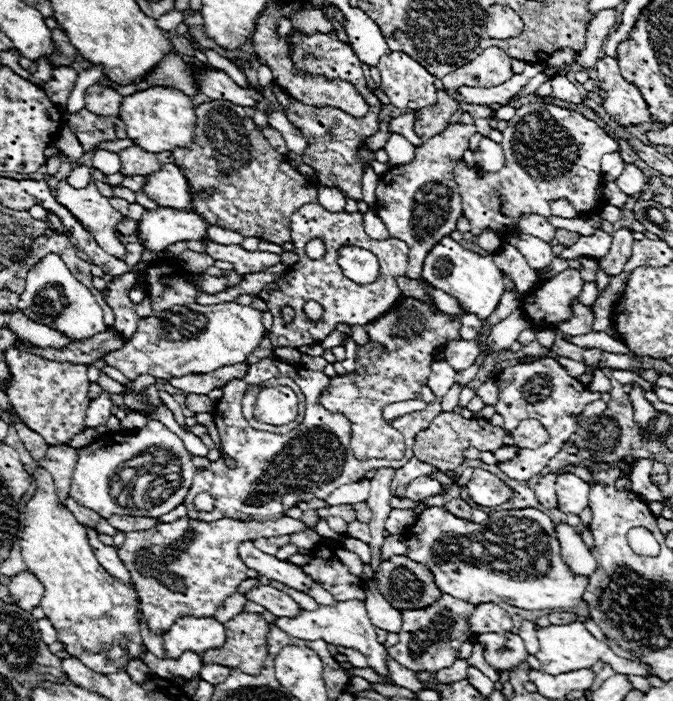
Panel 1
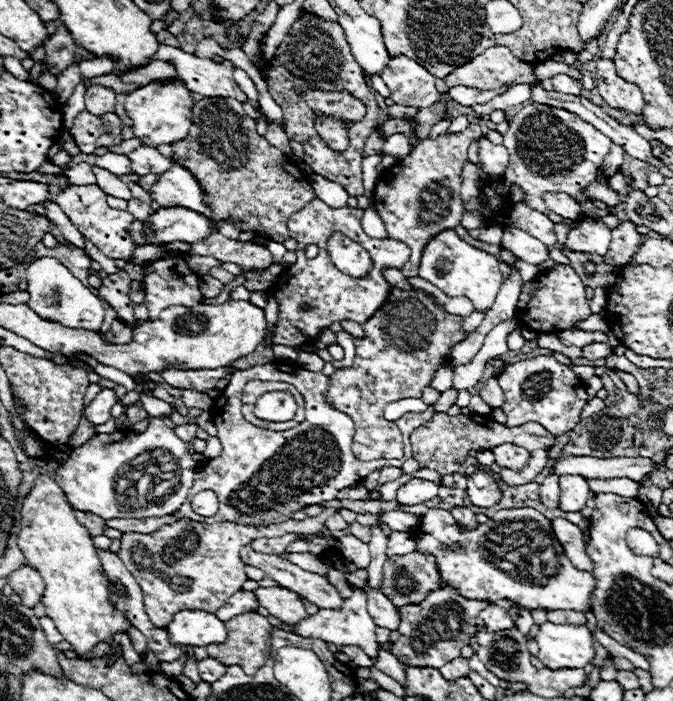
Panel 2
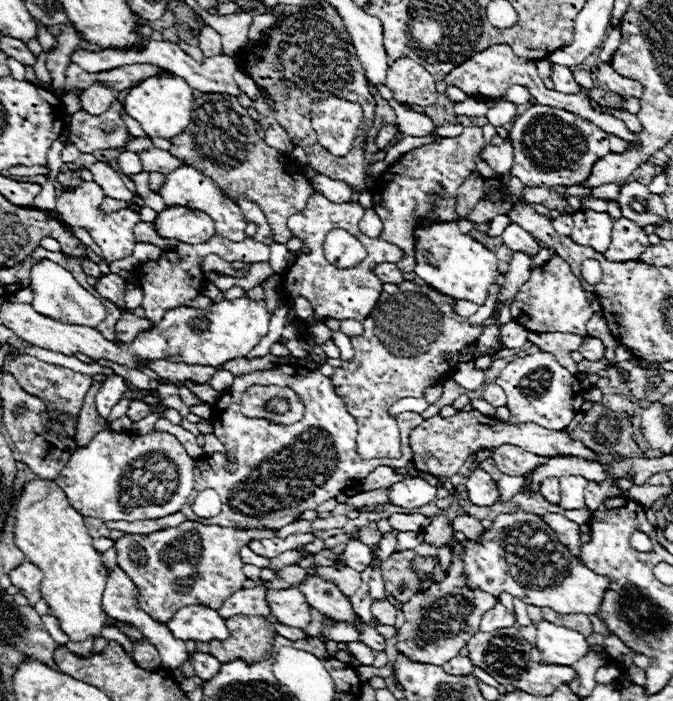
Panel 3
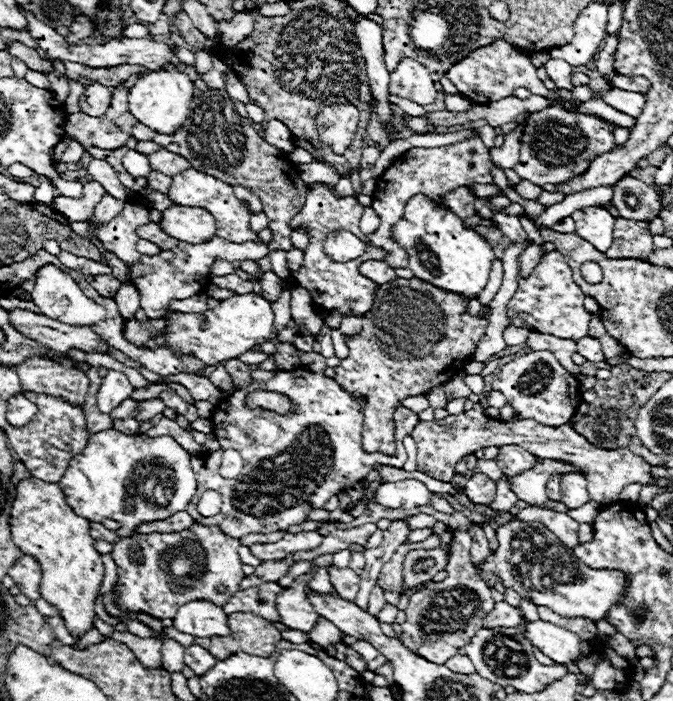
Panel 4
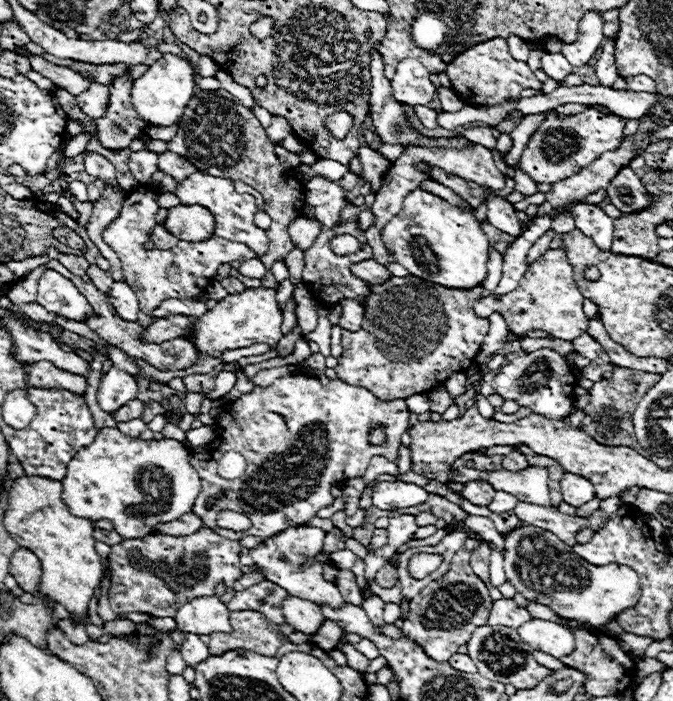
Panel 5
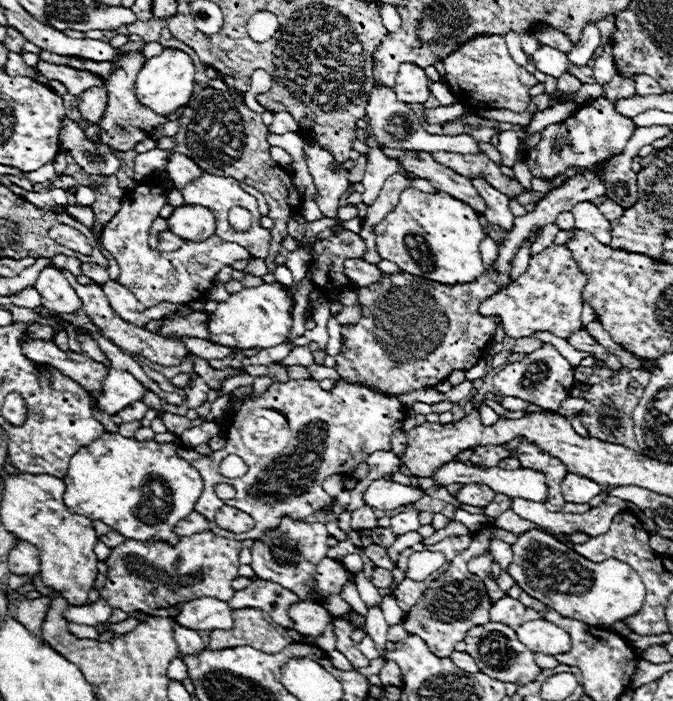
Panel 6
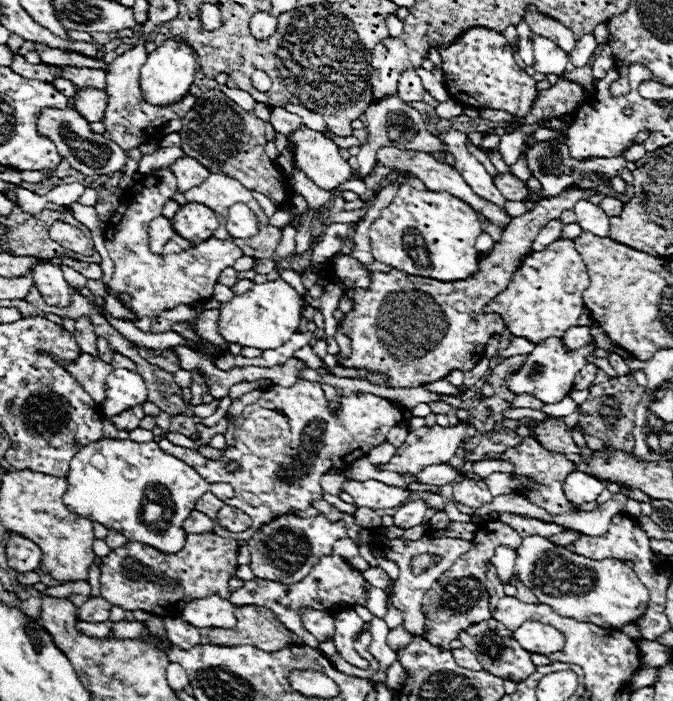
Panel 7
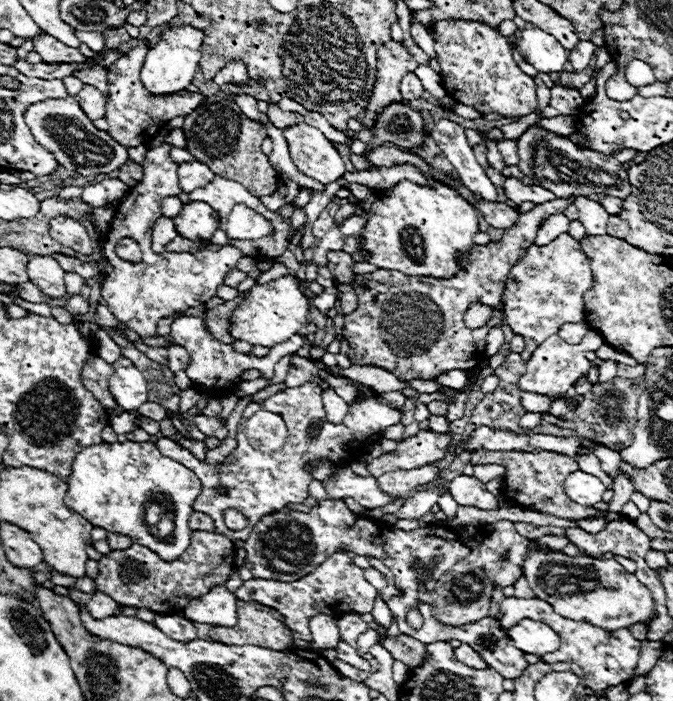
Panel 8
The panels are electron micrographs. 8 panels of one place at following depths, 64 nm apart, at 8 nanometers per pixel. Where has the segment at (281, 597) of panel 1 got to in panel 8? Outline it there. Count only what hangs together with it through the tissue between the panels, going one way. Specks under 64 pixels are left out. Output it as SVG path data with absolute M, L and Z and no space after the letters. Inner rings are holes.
M326 614L312 616L308 628L312 632L314 646L316 646L318 652L324 650L324 648L336 648L338 640L340 640L340 634L338 634L338 626L336 626L332 616L326 616Z

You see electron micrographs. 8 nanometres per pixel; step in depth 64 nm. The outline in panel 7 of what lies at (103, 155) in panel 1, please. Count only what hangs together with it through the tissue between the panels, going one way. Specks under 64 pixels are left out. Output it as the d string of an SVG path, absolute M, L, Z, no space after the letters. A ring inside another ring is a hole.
M156 148L154 152L150 154L144 154L140 158L140 164L138 164L138 174L148 174L152 170L158 170L162 166L170 166L176 158L184 156L184 152L180 148Z

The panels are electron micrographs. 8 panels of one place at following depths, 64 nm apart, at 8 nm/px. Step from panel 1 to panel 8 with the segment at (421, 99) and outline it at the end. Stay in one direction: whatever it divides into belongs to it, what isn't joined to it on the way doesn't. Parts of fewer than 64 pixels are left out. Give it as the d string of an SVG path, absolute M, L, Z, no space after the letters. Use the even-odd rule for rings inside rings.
M408 72L400 80L400 94L404 100L418 100L422 96L422 92L424 92L424 88L422 88L422 84L414 72Z

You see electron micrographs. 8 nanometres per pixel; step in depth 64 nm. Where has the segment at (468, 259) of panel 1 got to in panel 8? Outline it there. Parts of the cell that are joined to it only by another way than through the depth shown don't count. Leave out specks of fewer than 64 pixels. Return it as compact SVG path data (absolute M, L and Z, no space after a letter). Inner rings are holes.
M402 180L394 188L380 192L370 212L366 212L364 216L352 216L344 224L332 226L326 236L316 244L314 262L318 266L326 266L326 254L330 250L342 250L348 236L364 236L364 250L370 254L370 258L364 260L354 252L352 256L356 262L370 262L380 268L398 270L408 276L452 278L462 272L458 254L470 254L474 246L472 238L478 232L480 230L476 210L452 188L444 184L428 188Z

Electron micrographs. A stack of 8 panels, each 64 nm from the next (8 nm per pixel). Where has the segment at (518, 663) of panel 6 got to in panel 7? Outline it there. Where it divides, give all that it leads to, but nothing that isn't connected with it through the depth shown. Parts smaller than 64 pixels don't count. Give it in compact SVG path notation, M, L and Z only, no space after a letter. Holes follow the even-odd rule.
M486 620L486 622L480 622L472 628L468 628L466 632L460 634L460 642L464 642L464 646L476 654L476 658L480 660L482 668L494 676L500 676L502 680L512 680L512 682L522 682L526 680L534 670L536 666L532 664L530 660L530 652L524 650L516 638L512 636L512 630L508 630L504 624L496 622L496 620Z

